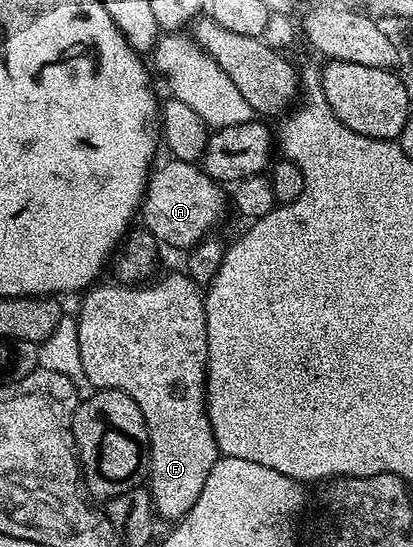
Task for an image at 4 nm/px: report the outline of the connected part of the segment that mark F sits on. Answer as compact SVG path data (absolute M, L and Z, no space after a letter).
M188 273L169 274L148 284L101 286L84 291L81 314L77 320L77 351L81 357L80 373L93 388L122 390L139 404L149 433L149 469L147 489L153 497L158 519L180 520L199 500L219 451L211 428L209 407L205 404L205 376L209 373L209 333L205 319L202 287Z

